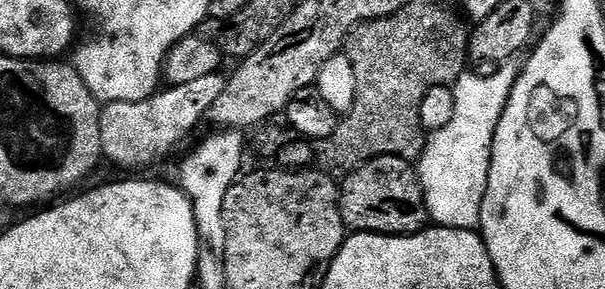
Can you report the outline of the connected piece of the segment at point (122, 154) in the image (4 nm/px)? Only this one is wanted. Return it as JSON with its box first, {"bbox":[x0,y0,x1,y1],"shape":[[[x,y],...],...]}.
{"bbox":[99,73,227,173],"shape":[[[216,73],[185,85],[168,86],[141,101],[106,104],[99,112],[103,159],[124,167],[127,173],[134,172],[134,167],[151,167],[161,162],[202,119],[208,118],[213,101],[221,97],[221,89],[227,84],[221,76]]]}

